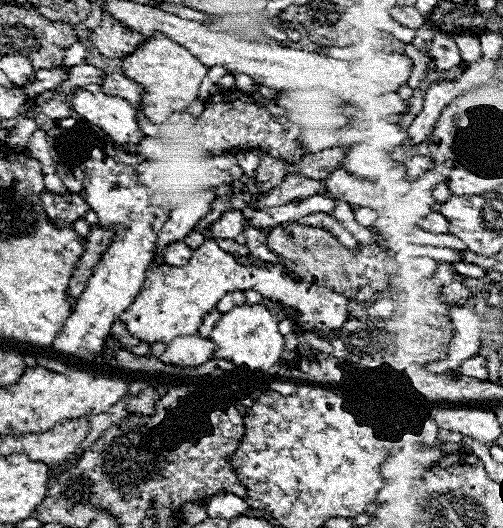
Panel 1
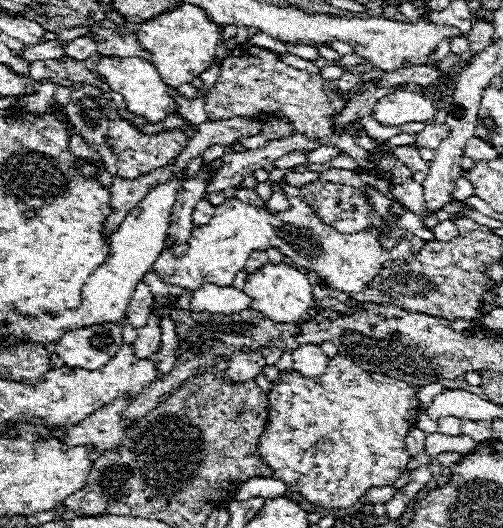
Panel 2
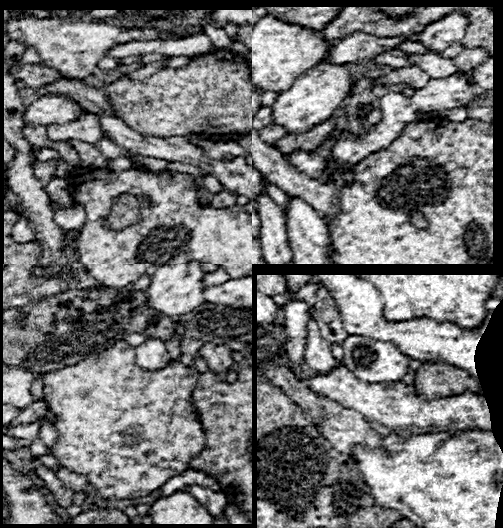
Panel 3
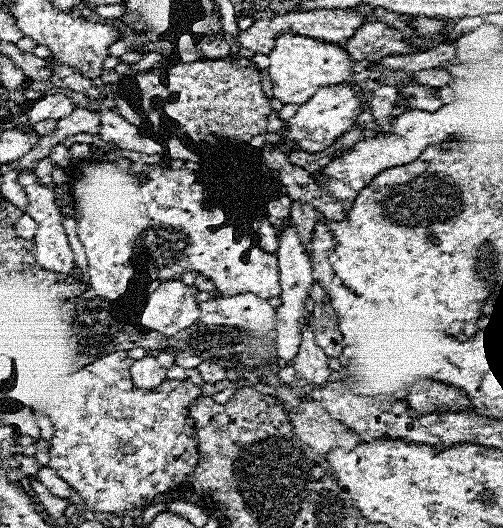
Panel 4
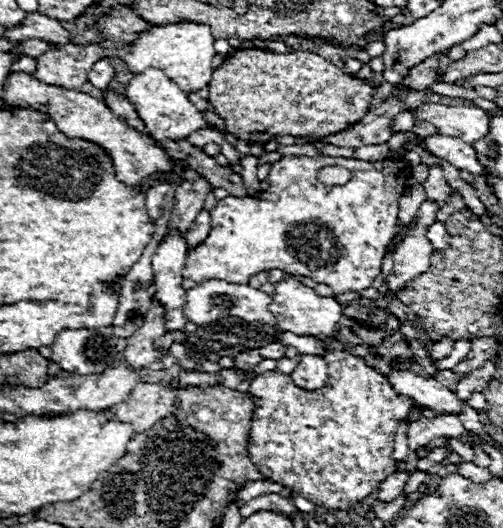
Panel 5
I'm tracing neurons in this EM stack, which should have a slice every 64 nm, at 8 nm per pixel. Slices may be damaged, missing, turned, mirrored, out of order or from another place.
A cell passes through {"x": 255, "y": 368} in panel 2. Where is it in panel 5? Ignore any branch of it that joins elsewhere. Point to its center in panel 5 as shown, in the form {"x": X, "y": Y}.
{"x": 251, "y": 358}

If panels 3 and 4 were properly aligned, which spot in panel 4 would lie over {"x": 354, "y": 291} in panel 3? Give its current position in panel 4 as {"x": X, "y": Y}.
{"x": 351, "y": 302}

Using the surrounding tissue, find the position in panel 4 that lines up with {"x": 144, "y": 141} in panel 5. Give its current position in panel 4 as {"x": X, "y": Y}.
{"x": 331, "y": 161}

